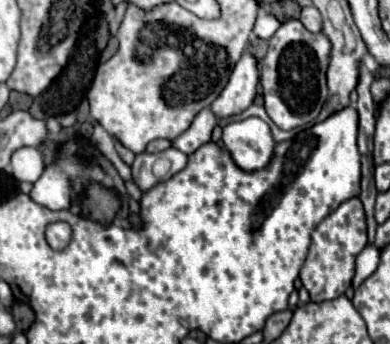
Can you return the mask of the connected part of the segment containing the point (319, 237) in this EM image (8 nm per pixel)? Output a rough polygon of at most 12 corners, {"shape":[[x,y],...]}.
{"shape":[[358,197],[314,231],[300,281],[310,301],[344,295],[366,247]]}

